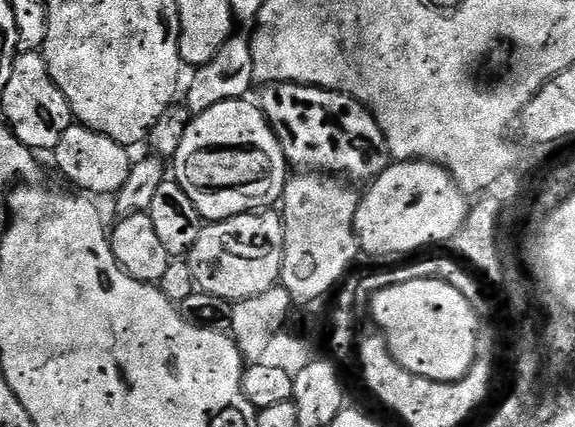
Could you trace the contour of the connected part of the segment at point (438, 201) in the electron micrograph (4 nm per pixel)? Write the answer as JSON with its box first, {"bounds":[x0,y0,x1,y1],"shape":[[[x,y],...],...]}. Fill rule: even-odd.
{"bounds":[355,161,471,257],"shape":[[[399,161],[390,163],[378,177],[372,178],[369,190],[364,190],[361,202],[355,215],[355,231],[357,232],[357,244],[362,254],[370,253],[373,257],[393,257],[396,253],[413,253],[416,249],[425,249],[432,241],[452,242],[453,236],[463,227],[471,208],[471,201],[466,193],[457,185],[457,180],[449,174],[449,170],[444,165],[437,165],[434,161]]]}

